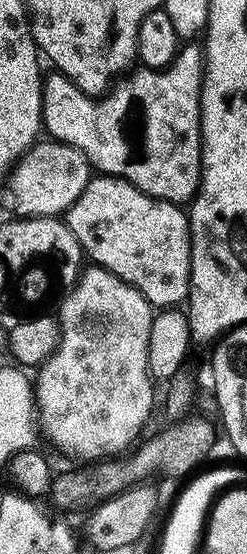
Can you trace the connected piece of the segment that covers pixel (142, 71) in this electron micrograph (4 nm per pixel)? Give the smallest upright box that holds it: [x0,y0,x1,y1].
[42,43,206,206]

